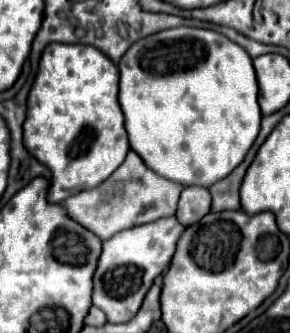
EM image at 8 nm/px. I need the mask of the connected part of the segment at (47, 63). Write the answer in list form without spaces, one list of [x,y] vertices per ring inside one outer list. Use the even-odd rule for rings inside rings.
[[[65,43],[45,47],[27,99],[23,143],[53,173],[49,203],[61,203],[75,191],[97,187],[125,161],[129,141],[117,93],[119,69],[95,47]]]

